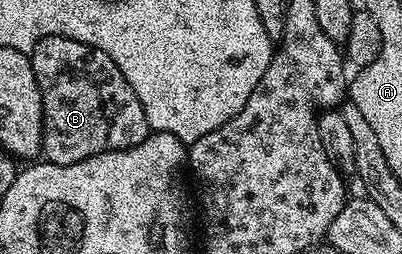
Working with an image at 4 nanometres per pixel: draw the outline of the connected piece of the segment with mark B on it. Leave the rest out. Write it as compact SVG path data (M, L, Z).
M50 35L29 52L43 102L42 158L48 163L73 165L102 151L120 151L145 141L149 128L137 93L121 69L101 49Z

